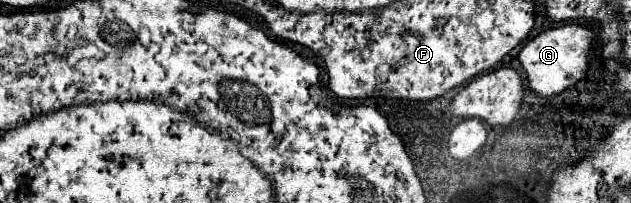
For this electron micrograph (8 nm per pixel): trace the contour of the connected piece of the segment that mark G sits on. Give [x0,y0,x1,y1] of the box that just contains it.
[518,23,594,97]

